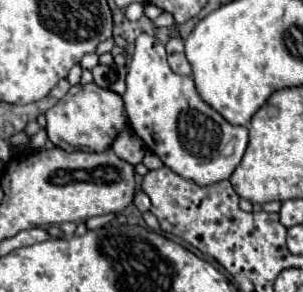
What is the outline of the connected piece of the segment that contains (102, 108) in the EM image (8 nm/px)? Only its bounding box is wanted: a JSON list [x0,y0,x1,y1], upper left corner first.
[45,83,127,153]

